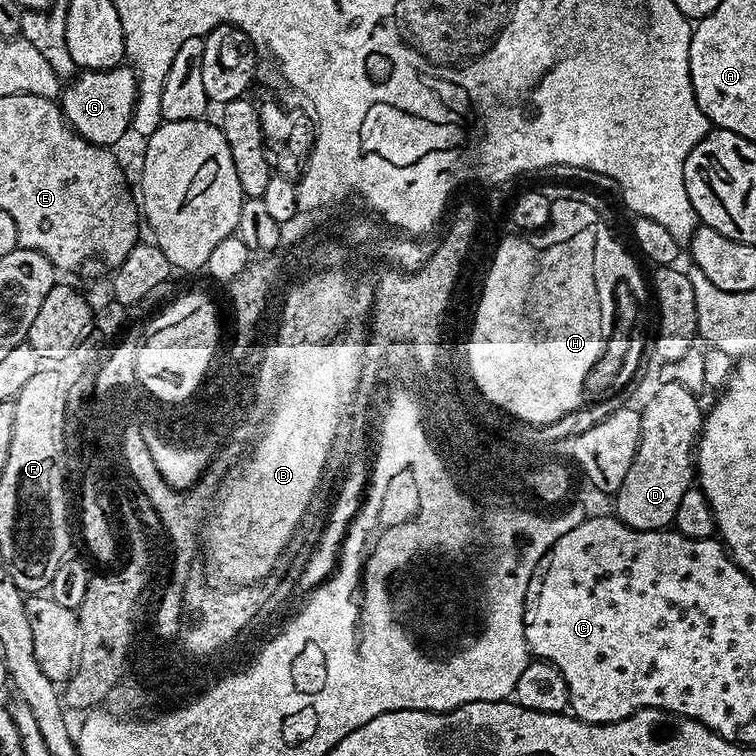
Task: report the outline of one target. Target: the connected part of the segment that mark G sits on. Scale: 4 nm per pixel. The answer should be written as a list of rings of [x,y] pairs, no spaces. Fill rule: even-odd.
[[[119,66],[100,71],[81,71],[58,96],[60,111],[68,127],[92,144],[116,146],[124,135],[129,135],[136,105],[136,73],[131,67]]]

